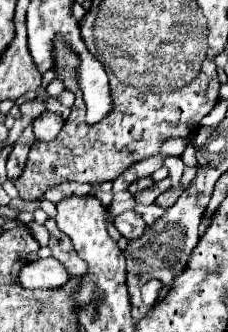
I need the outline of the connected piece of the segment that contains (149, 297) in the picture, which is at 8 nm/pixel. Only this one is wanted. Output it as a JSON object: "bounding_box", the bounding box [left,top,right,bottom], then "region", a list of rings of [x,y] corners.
{"bounding_box":[141,279,163,307],"region":[[[153,279],[153,281],[147,281],[147,283],[141,287],[143,303],[145,303],[147,307],[153,307],[153,305],[155,305],[155,301],[159,299],[161,287],[163,287],[163,283],[161,283],[161,281],[157,281],[157,279]]]}

